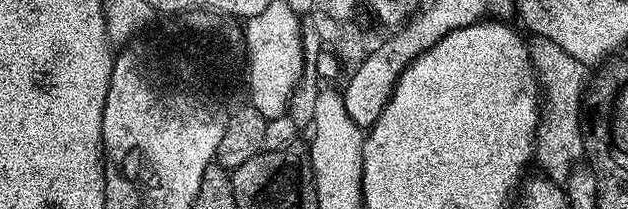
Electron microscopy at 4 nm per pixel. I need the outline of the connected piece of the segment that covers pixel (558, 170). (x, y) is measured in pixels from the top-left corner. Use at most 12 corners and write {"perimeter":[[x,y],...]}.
{"perimeter":[[531,39],[544,113],[535,161],[557,185],[585,155],[587,67]]}

